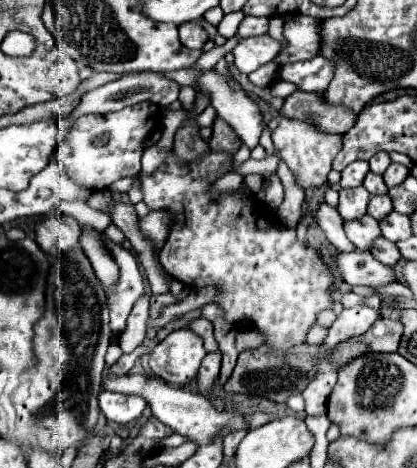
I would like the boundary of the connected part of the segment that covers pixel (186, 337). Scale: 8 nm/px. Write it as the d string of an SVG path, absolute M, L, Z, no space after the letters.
M175 330L153 348L149 366L167 384L187 384L197 376L205 354L203 340L193 330Z

